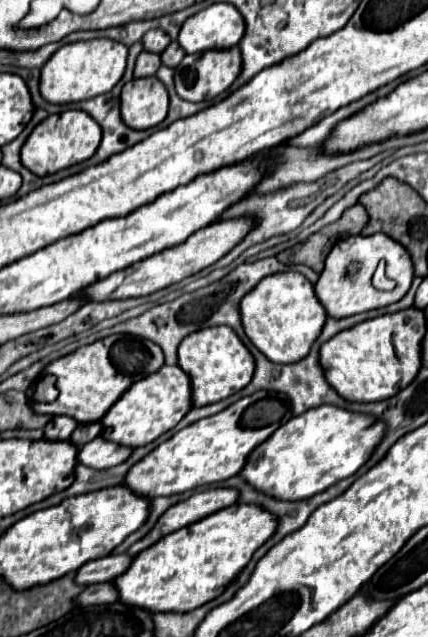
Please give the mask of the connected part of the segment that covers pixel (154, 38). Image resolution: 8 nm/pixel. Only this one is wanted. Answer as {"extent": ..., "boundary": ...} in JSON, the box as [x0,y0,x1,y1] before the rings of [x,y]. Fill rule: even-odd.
{"extent":[141,29,171,53],"boundary":[[[153,29],[153,31],[149,31],[149,33],[143,35],[141,43],[143,43],[143,47],[145,47],[147,51],[151,51],[151,53],[161,53],[161,51],[171,43],[171,39],[169,39],[167,33],[163,33],[161,29]]]}

